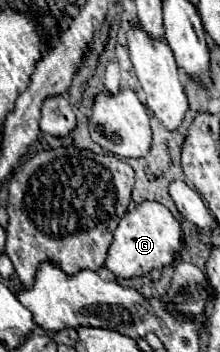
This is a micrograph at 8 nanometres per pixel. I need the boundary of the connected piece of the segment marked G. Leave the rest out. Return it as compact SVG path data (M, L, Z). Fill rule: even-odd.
M143 202L127 210L121 224L113 232L113 242L107 250L105 266L117 280L147 276L151 270L159 270L163 266L173 264L173 252L181 246L181 224L173 218L173 214L159 202Z

